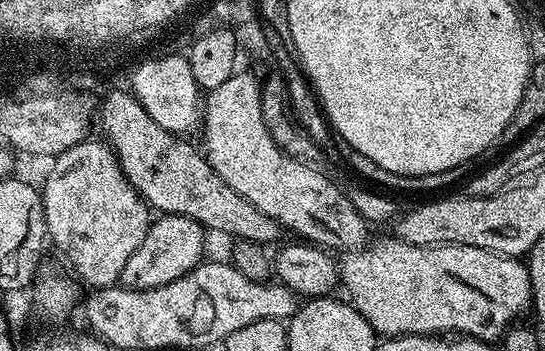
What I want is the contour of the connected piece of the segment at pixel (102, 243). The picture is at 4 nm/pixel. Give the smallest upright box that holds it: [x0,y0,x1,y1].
[40,137,152,288]

